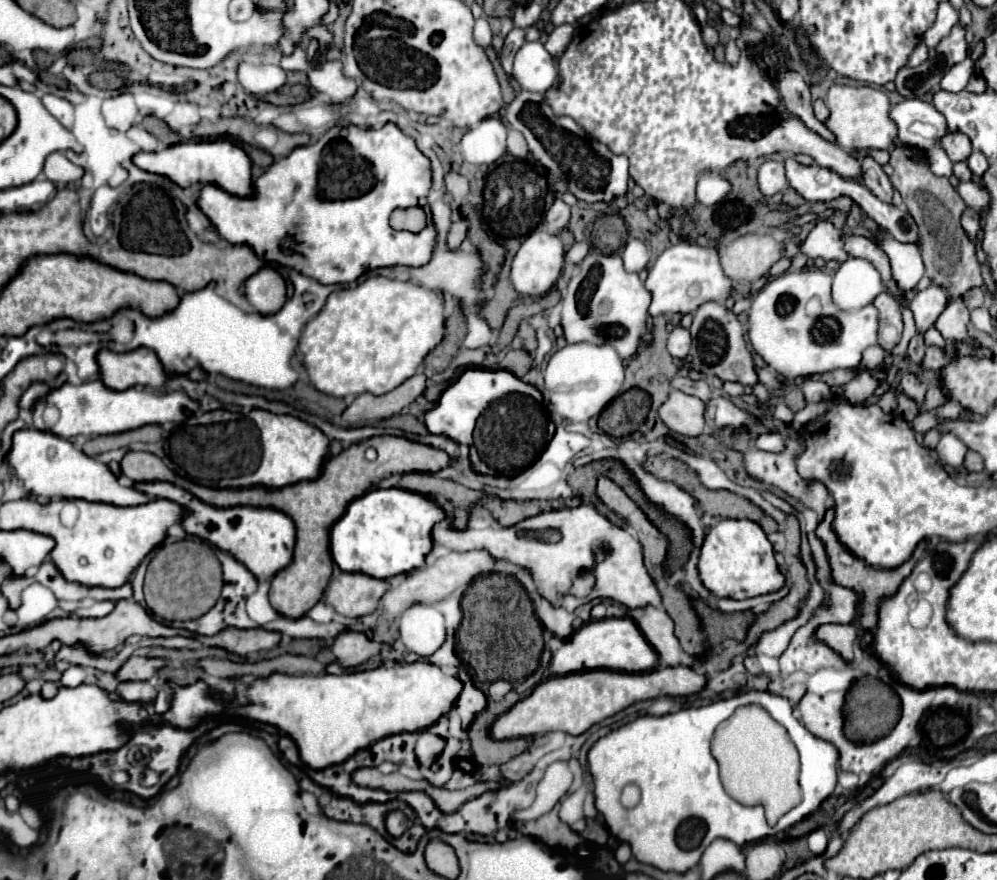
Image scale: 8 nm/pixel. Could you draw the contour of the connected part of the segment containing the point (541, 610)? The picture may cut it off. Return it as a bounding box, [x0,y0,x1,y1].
[526,573,600,637]

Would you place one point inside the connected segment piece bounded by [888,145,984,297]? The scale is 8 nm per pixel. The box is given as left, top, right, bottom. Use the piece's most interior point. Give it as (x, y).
(950, 257)

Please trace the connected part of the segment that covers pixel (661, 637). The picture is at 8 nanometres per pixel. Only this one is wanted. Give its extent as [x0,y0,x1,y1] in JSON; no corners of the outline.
[630,605,682,667]

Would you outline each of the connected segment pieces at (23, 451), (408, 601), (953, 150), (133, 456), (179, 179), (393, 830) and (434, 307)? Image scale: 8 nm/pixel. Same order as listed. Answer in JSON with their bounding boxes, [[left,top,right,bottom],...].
[[8,429,150,505],[374,551,496,635],[940,133,972,163],[120,451,176,483],[134,139,254,197],[386,811,408,837],[298,275,444,397]]

